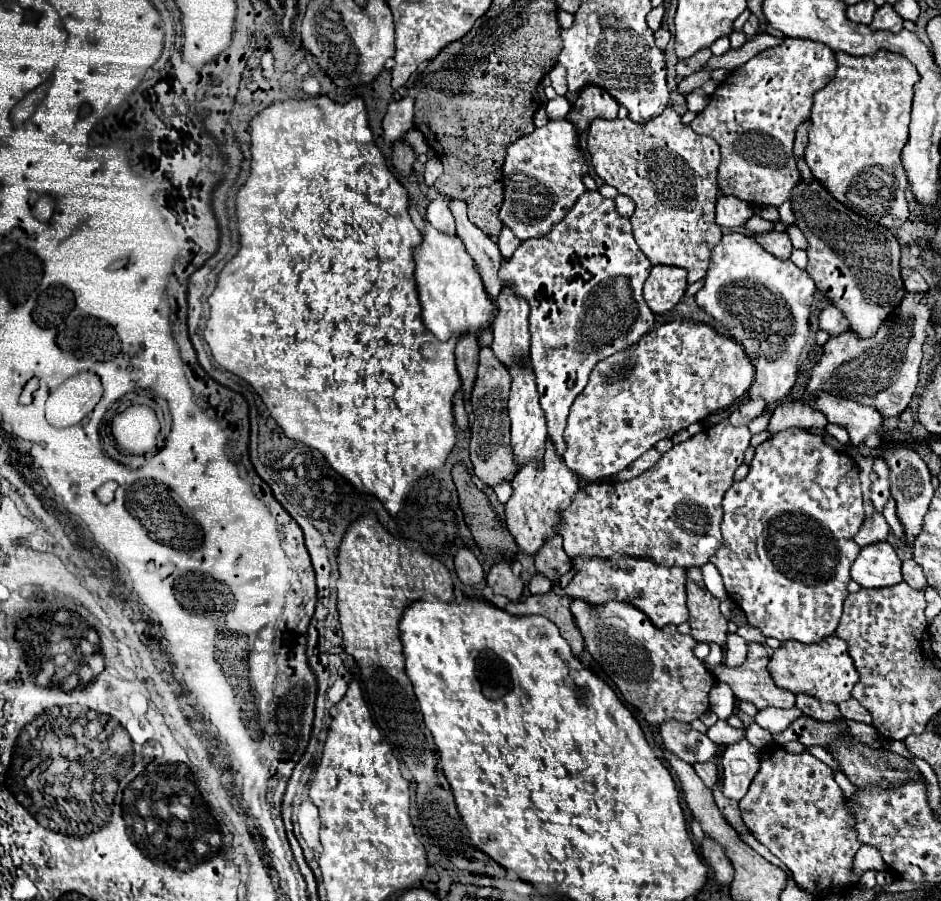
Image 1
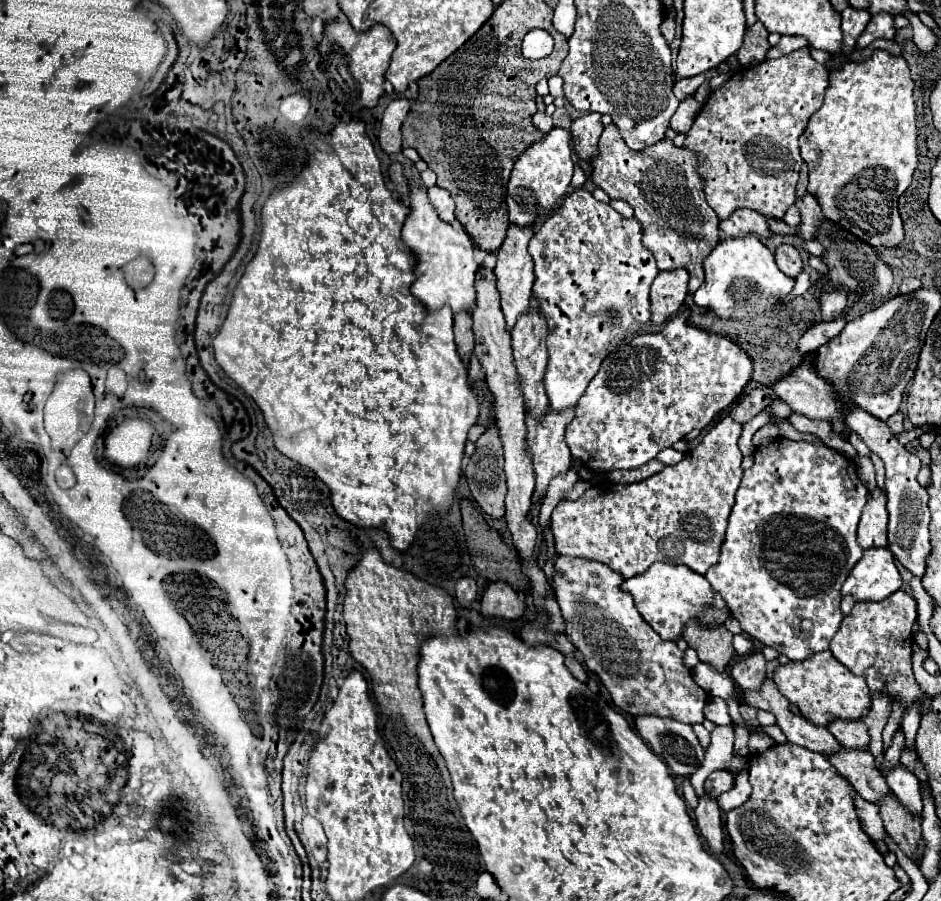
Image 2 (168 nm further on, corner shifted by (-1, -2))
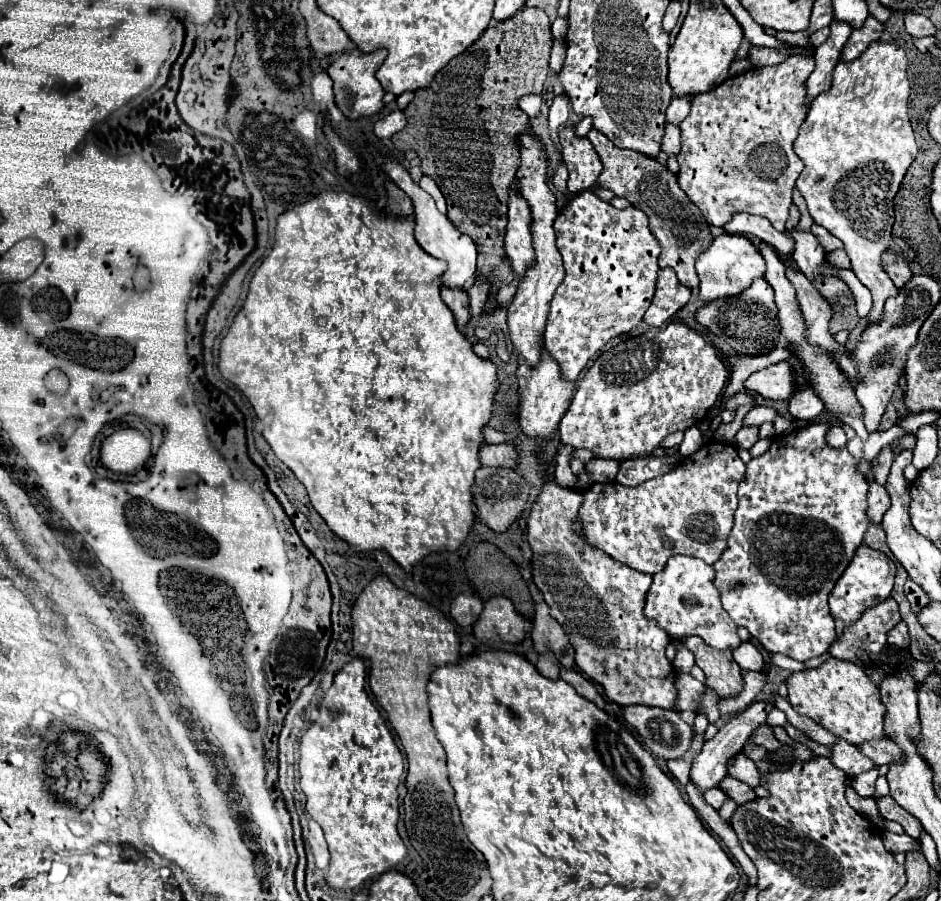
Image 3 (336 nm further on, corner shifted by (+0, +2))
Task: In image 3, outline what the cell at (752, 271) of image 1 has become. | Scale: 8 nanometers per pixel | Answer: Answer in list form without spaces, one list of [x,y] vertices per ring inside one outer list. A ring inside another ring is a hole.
[[[723,234],[713,240],[707,252],[703,252],[695,264],[699,274],[699,300],[701,302],[713,302],[715,298],[731,298],[735,294],[741,294],[751,286],[755,278],[763,278],[765,264],[761,254],[757,252],[755,244],[747,236],[739,234]]]

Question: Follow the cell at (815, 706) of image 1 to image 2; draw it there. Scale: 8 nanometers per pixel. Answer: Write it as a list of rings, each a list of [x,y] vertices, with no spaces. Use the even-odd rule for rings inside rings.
[[[832,722],[828,730],[836,736],[836,740],[844,748],[852,750],[868,750],[870,748],[870,734],[864,722]]]

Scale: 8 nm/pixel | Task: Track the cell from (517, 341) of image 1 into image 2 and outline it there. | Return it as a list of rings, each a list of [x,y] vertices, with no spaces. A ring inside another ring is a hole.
[[[510,224],[508,236],[498,250],[498,264],[494,268],[494,274],[498,278],[498,292],[502,296],[502,312],[504,312],[508,330],[512,330],[518,316],[528,312],[528,306],[530,306],[532,284],[534,284],[534,262],[532,262],[532,256],[528,254],[528,242],[530,242],[532,234],[534,234],[534,226],[522,228],[522,226]]]

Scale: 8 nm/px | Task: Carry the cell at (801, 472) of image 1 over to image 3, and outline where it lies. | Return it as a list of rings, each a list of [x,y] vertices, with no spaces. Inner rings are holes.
[[[821,422],[821,424],[811,424],[807,428],[793,430],[787,436],[775,436],[765,454],[761,454],[759,458],[751,458],[751,462],[747,464],[747,474],[739,484],[739,492],[737,492],[739,506],[735,510],[735,524],[733,524],[733,530],[729,532],[727,548],[721,554],[721,558],[713,564],[713,570],[715,570],[715,580],[713,582],[721,592],[721,604],[727,610],[727,614],[731,616],[731,620],[737,626],[747,628],[749,634],[755,640],[759,640],[761,646],[767,652],[773,652],[773,654],[779,652],[779,654],[791,656],[791,658],[795,658],[799,662],[805,662],[809,658],[825,654],[829,650],[829,644],[837,638],[835,620],[831,620],[827,598],[829,598],[831,590],[835,588],[835,582],[841,578],[841,574],[849,566],[851,558],[855,556],[855,550],[863,544],[863,534],[869,528],[869,520],[865,516],[865,508],[867,508],[865,496],[867,496],[867,490],[869,490],[869,480],[857,472],[857,464],[855,464],[853,456],[847,452],[847,448],[831,448],[831,446],[827,446],[825,430],[827,430],[827,424]]]

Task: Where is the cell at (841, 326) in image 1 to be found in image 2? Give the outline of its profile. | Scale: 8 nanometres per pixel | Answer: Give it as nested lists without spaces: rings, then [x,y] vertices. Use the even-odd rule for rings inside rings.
[[[830,290],[830,292],[822,292],[820,294],[820,308],[822,308],[822,316],[826,320],[834,320],[834,318],[842,318],[844,308],[848,304],[848,292],[846,290]]]

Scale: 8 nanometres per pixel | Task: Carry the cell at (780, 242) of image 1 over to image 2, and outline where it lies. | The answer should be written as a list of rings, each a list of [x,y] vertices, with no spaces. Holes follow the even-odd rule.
[[[782,244],[776,248],[776,264],[780,266],[780,270],[790,276],[790,278],[798,278],[798,274],[802,272],[802,258],[798,254],[798,250],[794,246],[788,246],[788,244]]]

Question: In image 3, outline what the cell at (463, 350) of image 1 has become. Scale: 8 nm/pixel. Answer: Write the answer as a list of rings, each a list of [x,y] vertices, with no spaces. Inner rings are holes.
[[[443,288],[441,290],[441,298],[443,302],[451,308],[453,316],[455,316],[455,322],[457,322],[457,328],[459,330],[465,330],[471,314],[469,314],[469,296],[465,290],[449,290],[449,288]]]

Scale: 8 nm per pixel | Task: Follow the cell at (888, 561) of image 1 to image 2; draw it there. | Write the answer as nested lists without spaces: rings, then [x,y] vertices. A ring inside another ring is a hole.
[[[888,548],[864,550],[860,562],[848,574],[842,596],[852,596],[856,602],[882,602],[902,588],[900,572]]]

